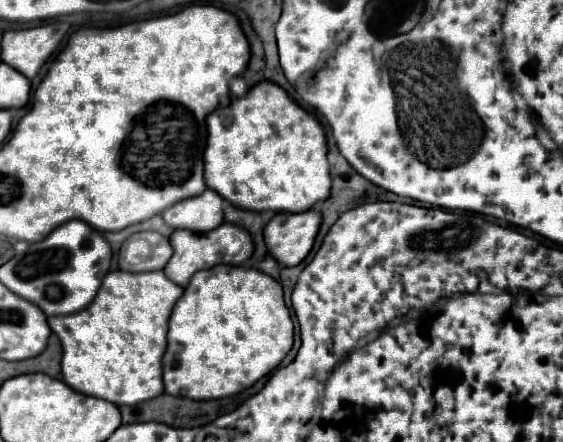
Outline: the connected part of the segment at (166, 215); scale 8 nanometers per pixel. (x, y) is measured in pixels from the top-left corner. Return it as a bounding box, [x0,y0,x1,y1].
[163,190,223,232]

